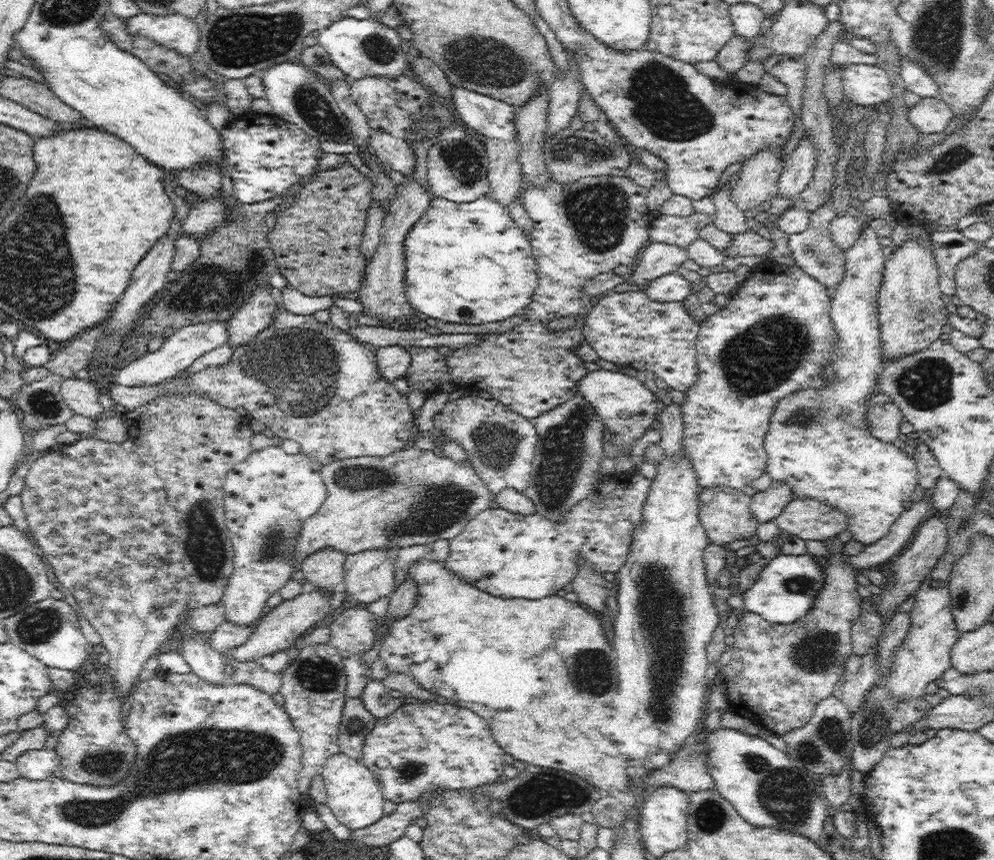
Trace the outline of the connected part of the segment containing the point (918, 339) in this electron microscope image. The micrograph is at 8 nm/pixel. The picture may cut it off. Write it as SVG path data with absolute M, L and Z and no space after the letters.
M930 238L920 243L918 240L906 240L887 258L882 284L879 288L878 324L883 345L883 361L892 362L902 356L912 356L920 350L928 348L932 342L940 338L942 326L947 323L948 311L942 301L943 292L939 288L939 274L936 259L930 249Z

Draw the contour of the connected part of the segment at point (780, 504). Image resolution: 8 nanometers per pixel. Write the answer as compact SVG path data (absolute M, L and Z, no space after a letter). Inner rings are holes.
M774 481L769 489L752 496L751 513L758 523L775 520L778 514L782 512L782 508L793 498L794 493L786 483Z

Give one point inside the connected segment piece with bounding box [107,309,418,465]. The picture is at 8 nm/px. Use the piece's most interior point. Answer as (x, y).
(309, 381)

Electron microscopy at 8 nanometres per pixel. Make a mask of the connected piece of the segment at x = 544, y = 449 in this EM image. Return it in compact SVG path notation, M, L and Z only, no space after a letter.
M580 393L562 402L556 409L550 410L534 420L535 430L538 433L537 447L532 461L531 480L523 494L534 503L536 513L559 521L569 510L584 498L588 498L598 482L598 468L602 462L602 436L604 425L594 411L592 403L585 400Z

